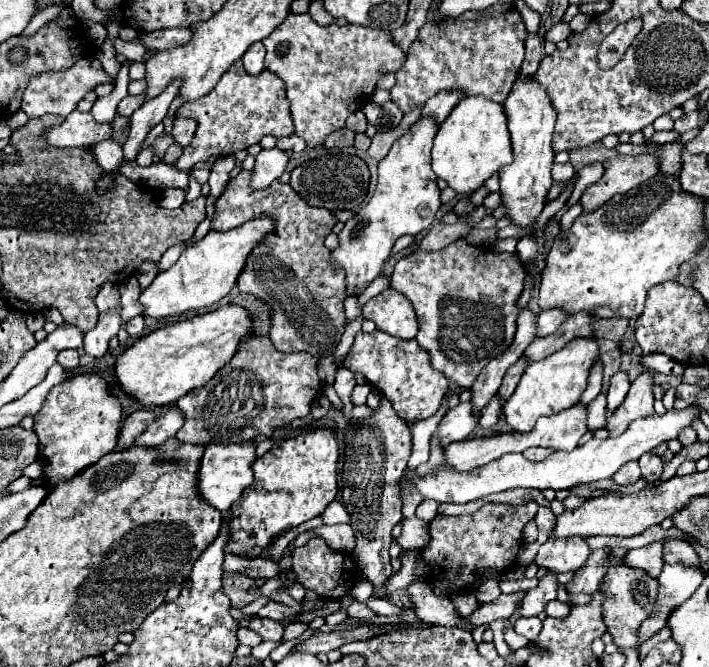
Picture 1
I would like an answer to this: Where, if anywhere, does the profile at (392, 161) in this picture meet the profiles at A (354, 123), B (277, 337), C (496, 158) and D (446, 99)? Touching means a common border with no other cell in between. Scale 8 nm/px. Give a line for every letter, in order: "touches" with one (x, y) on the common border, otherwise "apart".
A: apart
B: touches (340, 269)
C: touches (431, 155)
D: touches (432, 117)

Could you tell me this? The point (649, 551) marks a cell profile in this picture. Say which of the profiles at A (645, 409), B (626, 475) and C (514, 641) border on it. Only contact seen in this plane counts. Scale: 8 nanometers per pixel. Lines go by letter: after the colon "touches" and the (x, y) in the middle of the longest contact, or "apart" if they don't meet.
A: apart
B: apart
C: apart

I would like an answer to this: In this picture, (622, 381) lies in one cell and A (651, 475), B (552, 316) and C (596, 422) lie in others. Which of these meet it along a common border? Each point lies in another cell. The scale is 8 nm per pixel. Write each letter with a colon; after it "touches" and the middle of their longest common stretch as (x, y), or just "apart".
A: apart
B: apart
C: touches (606, 405)

